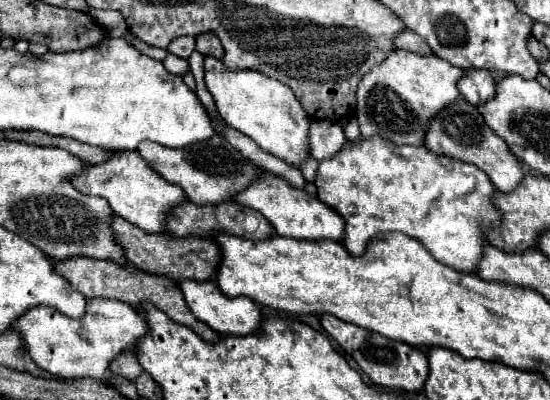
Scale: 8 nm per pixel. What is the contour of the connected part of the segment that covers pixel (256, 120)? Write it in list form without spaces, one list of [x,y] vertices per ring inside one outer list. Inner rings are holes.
[[[205,57],[205,83],[223,121],[251,137],[265,153],[283,159],[291,167],[301,167],[307,159],[311,159],[311,121],[293,95],[291,87],[285,87],[281,81],[269,79],[267,75],[261,75],[257,71],[227,71],[223,63],[213,57]]]

